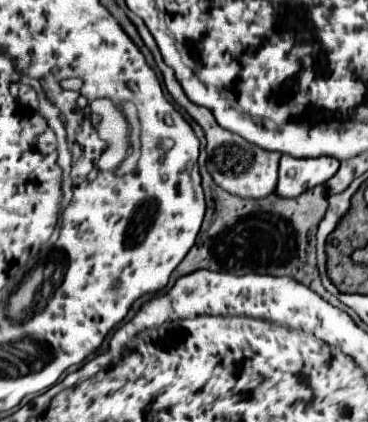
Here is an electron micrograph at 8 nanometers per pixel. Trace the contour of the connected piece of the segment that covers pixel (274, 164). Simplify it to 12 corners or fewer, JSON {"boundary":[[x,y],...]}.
{"boundary":[[150,31],[138,33],[168,93],[206,135],[208,173],[232,195],[276,191],[278,151],[220,127],[184,95]]}

